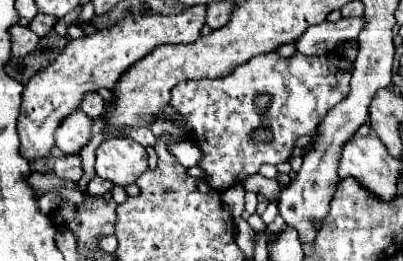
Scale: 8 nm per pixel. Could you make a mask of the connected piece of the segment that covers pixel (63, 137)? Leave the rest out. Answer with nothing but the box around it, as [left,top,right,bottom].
[55,110,93,154]

